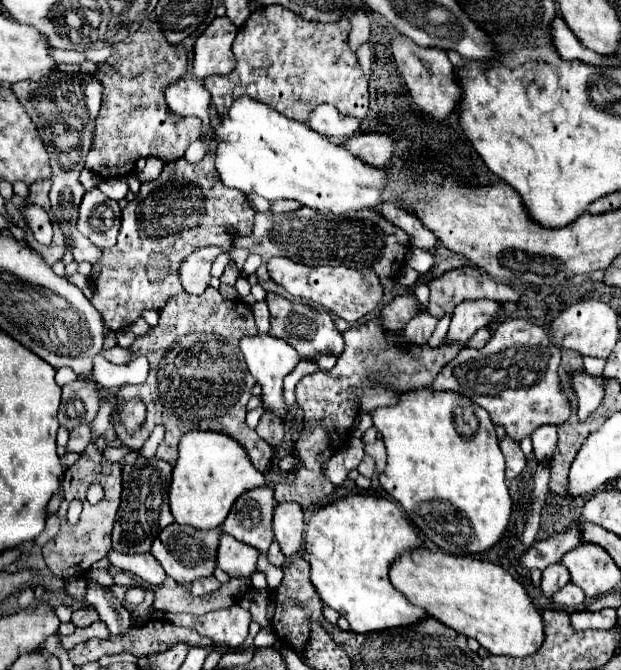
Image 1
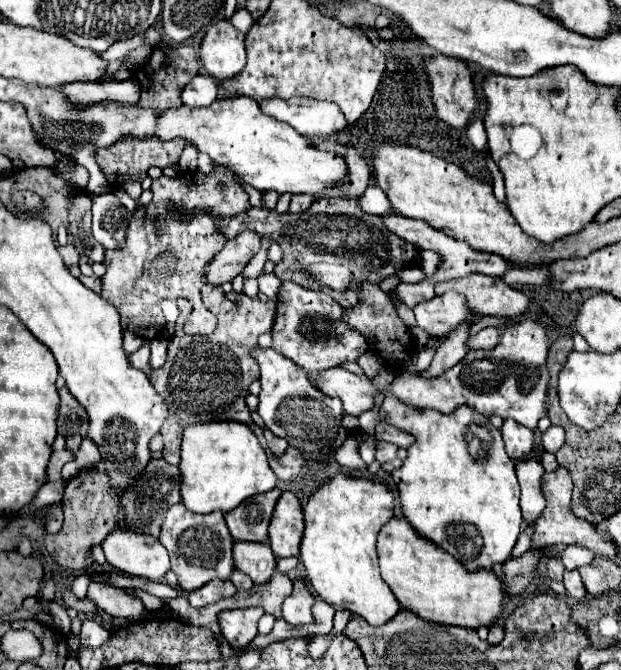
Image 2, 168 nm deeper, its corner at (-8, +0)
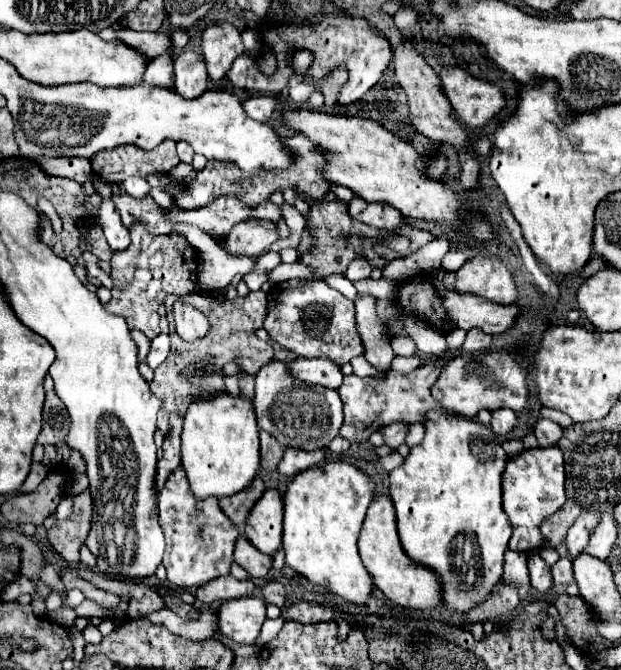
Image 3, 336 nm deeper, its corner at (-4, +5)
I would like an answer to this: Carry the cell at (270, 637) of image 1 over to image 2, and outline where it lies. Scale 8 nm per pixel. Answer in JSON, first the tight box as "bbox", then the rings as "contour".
{"bbox":[218,608,264,648],"contour":[[[262,608],[226,610],[218,614],[220,634],[232,648],[246,648],[258,634],[258,620],[264,614]]]}

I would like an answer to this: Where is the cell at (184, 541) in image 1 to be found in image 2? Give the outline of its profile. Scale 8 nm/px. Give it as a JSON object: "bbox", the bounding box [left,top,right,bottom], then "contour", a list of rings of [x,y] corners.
{"bbox":[160,504,234,592],"contour":[[[176,504],[166,512],[166,520],[160,532],[160,542],[170,554],[172,572],[178,576],[180,590],[192,592],[214,578],[226,580],[234,572],[234,564],[232,564],[234,538],[226,528],[222,512],[212,512],[210,516],[198,516],[188,512],[184,504]]]}

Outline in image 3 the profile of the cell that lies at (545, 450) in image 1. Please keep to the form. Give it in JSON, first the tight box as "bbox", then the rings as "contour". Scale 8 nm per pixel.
{"bbox":[534,419,564,447],"contour":[[[538,419],[536,427],[534,427],[538,447],[554,447],[554,445],[558,445],[558,441],[562,439],[562,433],[564,433],[564,429],[558,423],[550,421],[550,419]]]}

